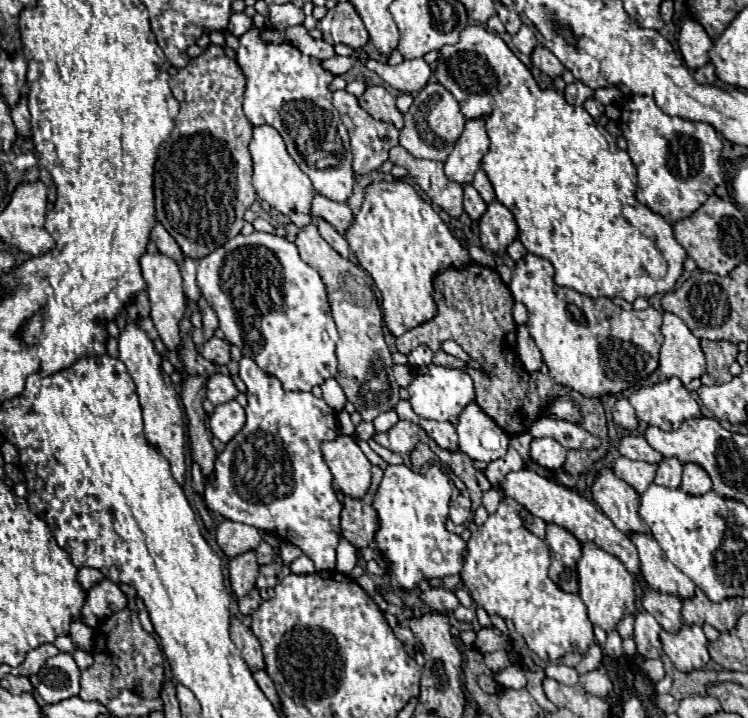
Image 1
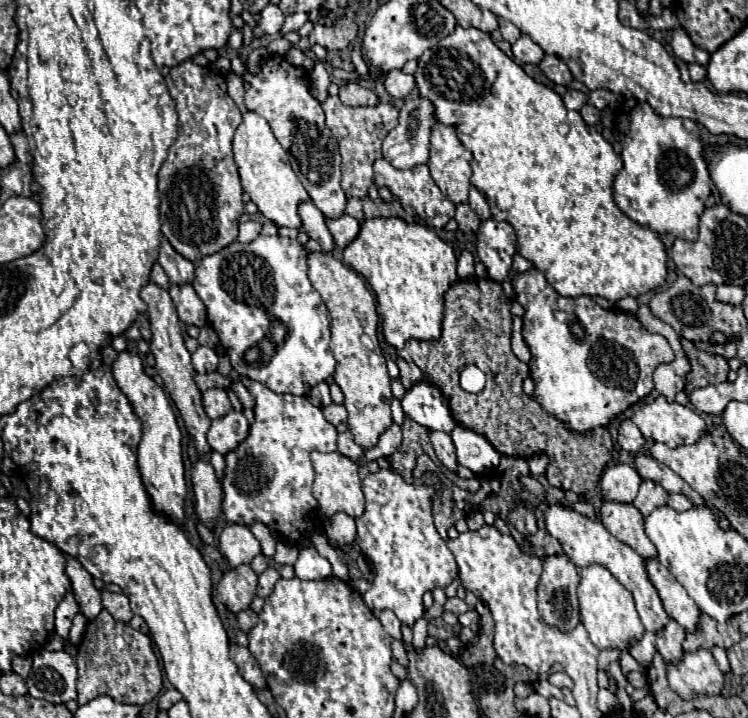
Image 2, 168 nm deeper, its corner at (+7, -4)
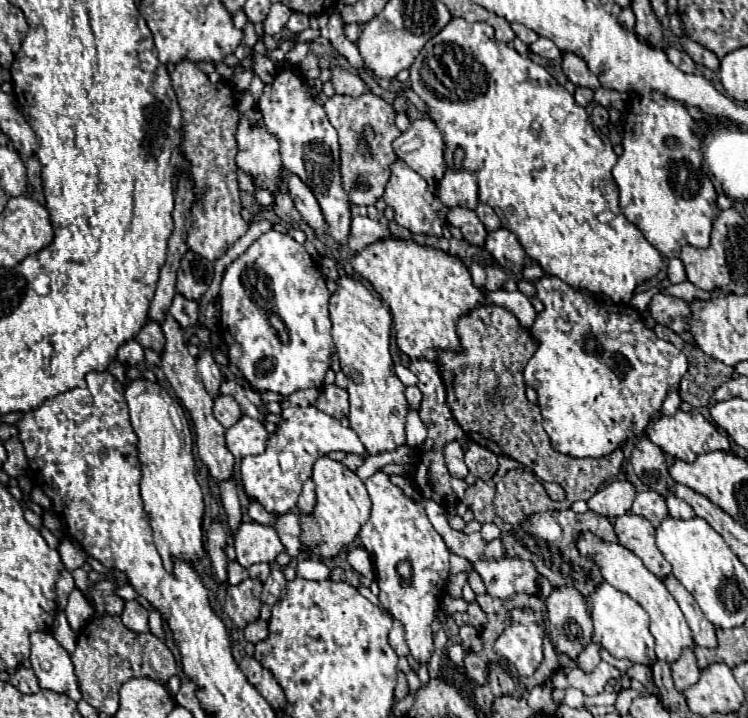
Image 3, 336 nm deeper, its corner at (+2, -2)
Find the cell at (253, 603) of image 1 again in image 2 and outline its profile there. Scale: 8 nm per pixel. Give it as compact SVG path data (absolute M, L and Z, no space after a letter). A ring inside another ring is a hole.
M243 610L237 614L237 622L239 622L239 628L247 634L253 628L253 624L257 624L257 614L253 610Z

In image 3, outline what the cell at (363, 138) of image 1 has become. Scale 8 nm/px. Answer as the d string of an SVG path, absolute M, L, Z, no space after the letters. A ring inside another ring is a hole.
M372 92L358 98L334 94L326 100L324 110L340 136L340 172L348 200L360 206L374 204L378 198L382 198L384 186L390 178L390 162L396 160L392 140L400 134L400 130L394 124L392 106Z

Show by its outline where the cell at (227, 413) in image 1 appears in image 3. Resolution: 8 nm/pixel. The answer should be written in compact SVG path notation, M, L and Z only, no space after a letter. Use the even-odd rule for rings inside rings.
M242 414L242 418L226 430L226 448L236 460L242 460L248 454L262 454L266 448L266 438L268 432L262 422Z

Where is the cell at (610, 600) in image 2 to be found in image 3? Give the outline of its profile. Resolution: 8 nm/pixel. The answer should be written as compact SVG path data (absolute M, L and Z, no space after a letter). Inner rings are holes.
M602 580L588 596L588 606L594 622L594 638L600 638L600 646L606 648L614 658L628 658L646 666L656 660L654 638L648 630L648 614L636 600Z

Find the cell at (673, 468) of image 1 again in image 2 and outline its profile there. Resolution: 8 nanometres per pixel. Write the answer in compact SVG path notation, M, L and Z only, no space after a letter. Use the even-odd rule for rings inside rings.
M645 480L641 486L639 486L639 494L637 498L633 500L633 506L643 514L643 516L649 516L649 512L653 512L653 508L659 508L663 504L667 504L669 500L669 494L655 482L651 480Z

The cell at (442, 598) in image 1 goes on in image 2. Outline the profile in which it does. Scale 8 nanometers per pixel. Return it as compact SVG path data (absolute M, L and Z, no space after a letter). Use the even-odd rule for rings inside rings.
M449 598L447 602L445 602L445 610L449 610L449 612L453 612L453 614L463 614L463 612L469 612L469 610L473 610L465 600L461 600L461 598Z

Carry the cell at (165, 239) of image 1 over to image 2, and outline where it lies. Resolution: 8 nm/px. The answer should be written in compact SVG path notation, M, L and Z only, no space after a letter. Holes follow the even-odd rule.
M167 240L161 242L159 264L167 272L171 284L179 284L181 286L181 284L191 284L193 282L195 264L191 260L185 260L181 254L177 254Z

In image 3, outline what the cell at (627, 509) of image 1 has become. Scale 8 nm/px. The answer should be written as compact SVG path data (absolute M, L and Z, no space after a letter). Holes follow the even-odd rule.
M626 512L624 516L614 518L614 532L620 544L632 550L658 578L666 578L672 572L670 564L654 544L654 526L646 518Z

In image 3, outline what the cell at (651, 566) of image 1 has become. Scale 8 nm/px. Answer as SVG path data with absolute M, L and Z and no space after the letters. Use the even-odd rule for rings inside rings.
M670 574L664 578L664 586L668 588L668 592L674 596L674 600L678 602L680 610L684 612L684 618L692 630L692 638L698 646L706 646L706 648L714 648L716 646L716 634L714 634L714 626L712 622L704 616L704 612L700 610L700 606L696 604L694 596Z

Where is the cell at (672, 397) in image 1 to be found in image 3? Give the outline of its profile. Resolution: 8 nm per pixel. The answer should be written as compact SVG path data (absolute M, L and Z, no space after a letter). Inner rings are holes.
M678 410L674 416L664 416L660 414L658 418L654 418L650 430L648 430L648 438L660 446L664 452L668 452L674 458L682 458L686 462L694 462L694 458L698 458L700 454L706 454L710 450L730 450L728 438L710 422L706 420L700 412L690 410Z

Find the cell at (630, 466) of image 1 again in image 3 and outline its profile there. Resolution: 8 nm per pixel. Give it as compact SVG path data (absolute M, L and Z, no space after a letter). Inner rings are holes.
M612 480L588 500L588 508L606 518L616 518L630 510L634 498L636 486L630 480Z

